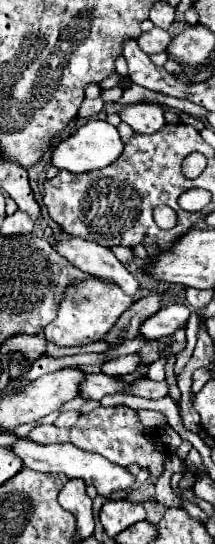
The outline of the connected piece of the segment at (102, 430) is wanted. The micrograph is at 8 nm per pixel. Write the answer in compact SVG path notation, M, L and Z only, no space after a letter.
M118 405L118 407L98 407L86 415L80 415L78 423L68 427L68 429L58 429L52 425L38 425L28 433L28 439L40 445L50 445L50 443L72 443L88 453L98 453L106 457L108 461L116 465L132 465L136 463L142 469L148 469L152 481L160 477L164 471L164 457L166 457L166 445L160 437L158 429L148 429L140 423L138 413L130 407Z

